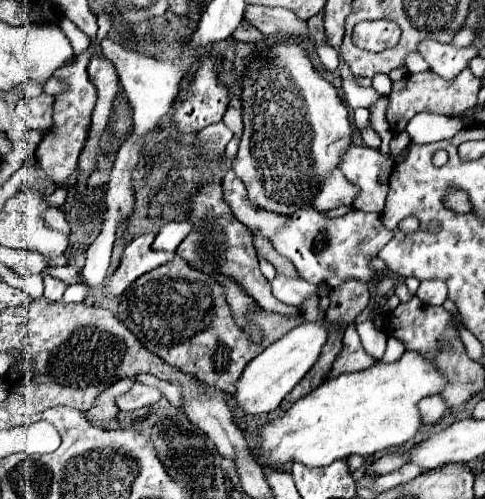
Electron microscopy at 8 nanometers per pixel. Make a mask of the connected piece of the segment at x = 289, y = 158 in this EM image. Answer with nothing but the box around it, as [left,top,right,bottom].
[232,40,352,216]

